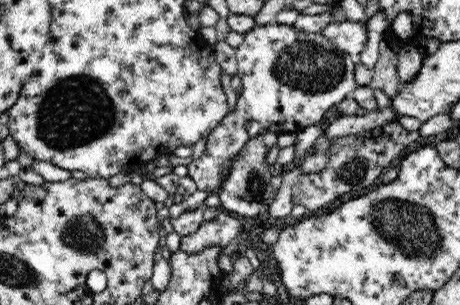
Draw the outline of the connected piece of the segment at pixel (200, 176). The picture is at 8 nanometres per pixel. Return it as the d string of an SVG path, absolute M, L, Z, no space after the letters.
M271 23L250 29L243 36L243 43L235 49L238 60L237 75L242 82L242 92L237 97L236 107L229 111L206 137L206 149L202 155L187 165L187 175L196 182L198 190L214 191L214 187L220 183L222 165L242 150L244 142L250 138L245 129L250 120L257 121L276 135L298 132L321 122L329 107L338 105L346 97L351 97L359 86L355 80L356 58L338 49L332 41L320 33L306 33L293 26Z

